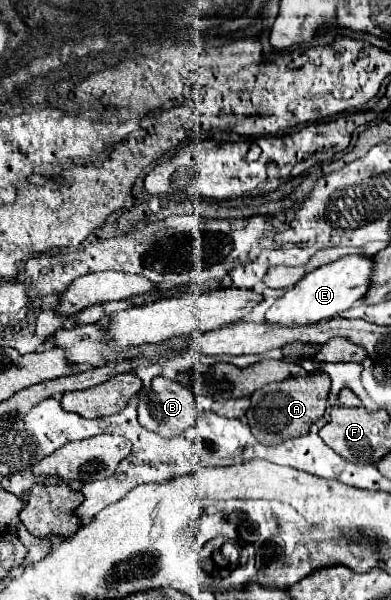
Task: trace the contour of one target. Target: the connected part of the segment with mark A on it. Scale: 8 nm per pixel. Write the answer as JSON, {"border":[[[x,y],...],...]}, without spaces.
{"border":[[[324,372],[290,378],[284,382],[268,384],[266,388],[252,394],[252,406],[248,410],[248,422],[256,440],[264,446],[282,444],[284,440],[306,436],[310,426],[320,420],[328,408],[330,394],[330,378]]]}

